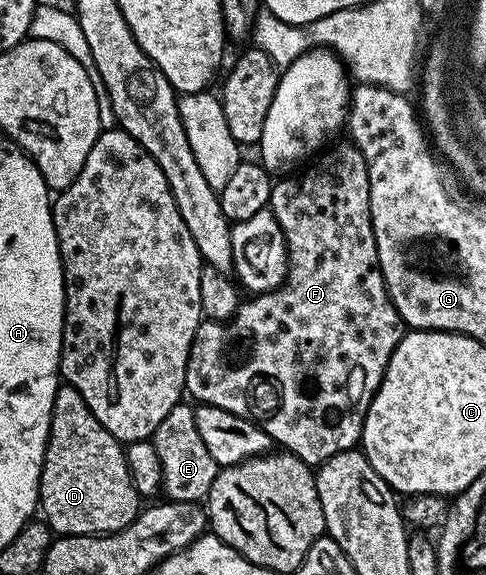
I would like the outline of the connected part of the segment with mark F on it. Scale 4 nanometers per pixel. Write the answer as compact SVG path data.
M345 142L340 144L339 147L331 146L325 153L319 154L313 162L306 165L311 165L311 167L303 166L297 173L287 174L285 177L279 178L282 179L279 183L277 180L271 186L268 210L276 217L276 221L284 233L284 241L286 242L286 281L275 291L264 291L255 294L250 297L247 303L246 300L239 302L238 310L230 319L223 322L203 321L196 329L196 337L190 346L190 356L186 366L185 390L188 395L191 395L191 397L189 396L191 400L198 399L194 401L208 407L228 409L228 413L236 413L240 417L252 421L260 429L264 429L264 433L268 433L270 440L277 444L279 448L289 451L290 454L300 457L300 461L311 465L324 464L336 453L359 446L362 438L362 426L366 420L372 397L377 393L380 381L386 372L388 361L404 334L402 318L398 310L395 309L390 294L386 291L384 277L378 267L376 239L372 233L372 221L370 220L368 165L364 161L359 148L355 147L353 142Z

